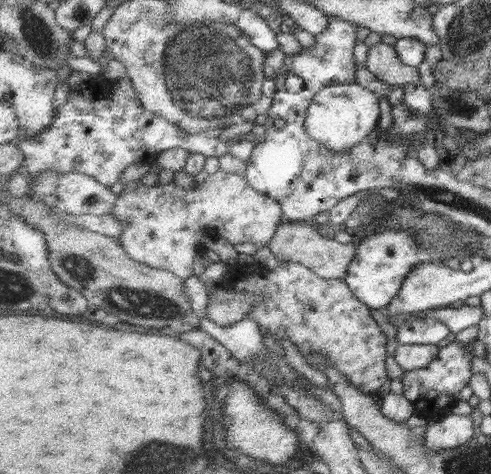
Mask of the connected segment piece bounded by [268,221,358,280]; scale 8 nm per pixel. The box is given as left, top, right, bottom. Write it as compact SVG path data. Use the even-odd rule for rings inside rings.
M290 221L282 222L276 230L274 237L270 240L268 248L273 252L278 261L301 262L314 270L321 278L341 279L346 278L351 261L357 254L357 243L341 244L332 238L325 238L317 232L317 226L301 226Z

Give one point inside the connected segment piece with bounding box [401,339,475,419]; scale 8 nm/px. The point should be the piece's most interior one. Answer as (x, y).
(432, 389)

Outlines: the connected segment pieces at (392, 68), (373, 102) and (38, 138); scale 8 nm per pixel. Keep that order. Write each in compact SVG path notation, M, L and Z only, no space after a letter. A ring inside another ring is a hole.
M379 42L371 46L367 57L367 69L375 74L378 80L401 88L407 84L419 82L419 68L403 63L394 46Z
M358 83L336 84L322 88L310 102L306 116L307 132L313 139L325 144L329 150L337 154L349 152L363 140L367 140L375 129L379 129L379 99L378 94Z
M103 75L94 76L85 89L71 91L68 101L57 107L55 118L47 129L18 142L25 160L22 167L10 175L8 190L14 196L31 195L32 184L48 170L63 175L76 170L110 187L121 180L127 166L135 162L152 164L161 152L173 148L220 158L228 154L230 147L230 143L219 138L223 129L187 134L178 124L145 109L128 78L112 83Z

